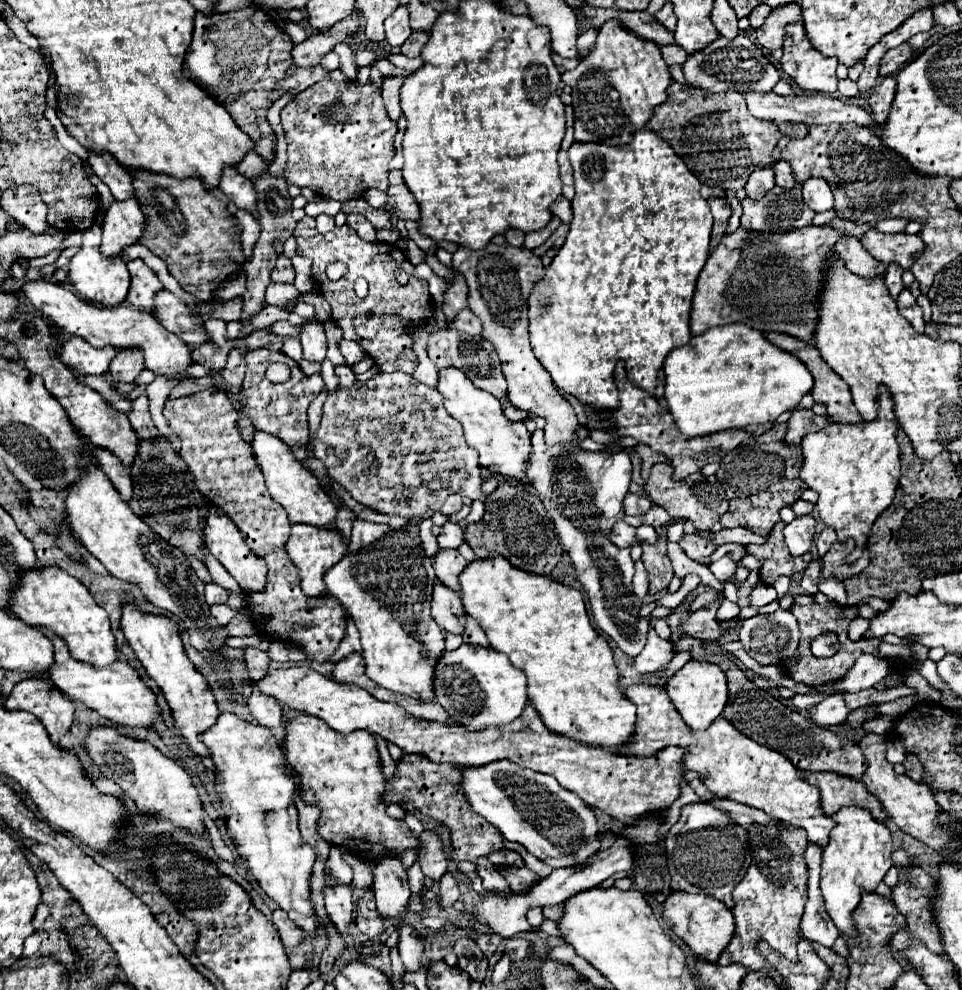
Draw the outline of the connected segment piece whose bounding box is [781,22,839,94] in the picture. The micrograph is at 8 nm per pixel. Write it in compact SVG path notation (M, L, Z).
M793 22L787 26L781 70L799 88L833 94L837 90L837 64L839 60L827 58L811 46L801 22Z

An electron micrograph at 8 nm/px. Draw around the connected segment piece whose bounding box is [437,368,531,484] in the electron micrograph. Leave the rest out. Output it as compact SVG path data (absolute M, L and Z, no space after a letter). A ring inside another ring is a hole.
M441 368L439 370L439 382L437 390L443 394L443 404L445 410L461 422L467 444L479 452L479 464L491 468L493 472L505 476L505 478L515 478L523 484L529 484L525 478L525 460L529 456L529 446L531 446L531 436L525 428L523 422L509 422L503 416L501 402L491 396L489 392L483 392L467 380L463 372L457 368Z

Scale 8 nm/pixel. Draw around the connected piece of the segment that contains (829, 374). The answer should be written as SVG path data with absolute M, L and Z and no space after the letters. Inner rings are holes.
M767 332L765 338L767 338L771 344L775 344L777 348L787 350L787 352L791 352L793 356L797 356L797 358L809 368L809 372L811 372L813 378L815 378L815 386L813 386L813 390L811 390L813 400L815 400L815 402L823 402L823 404L827 406L827 416L829 416L831 420L837 420L837 422L861 422L861 418L859 418L859 414L857 414L857 408L853 406L851 392L849 392L847 384L827 366L827 362L821 358L821 354L817 352L817 348L805 344L803 340L799 340L799 338L795 338L795 336L779 334L779 332Z

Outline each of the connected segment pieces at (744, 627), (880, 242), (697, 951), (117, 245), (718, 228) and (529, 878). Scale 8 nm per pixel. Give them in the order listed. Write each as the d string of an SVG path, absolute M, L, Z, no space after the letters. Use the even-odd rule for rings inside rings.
M777 610L775 614L757 614L753 618L741 620L739 626L739 642L745 646L747 654L755 658L759 664L779 664L783 666L783 658L791 658L799 646L799 624L789 610Z
M869 228L861 238L863 248L879 262L897 262L901 268L911 268L915 258L923 252L923 240L911 234L883 234L875 228Z
M671 892L663 904L663 920L665 924L693 950L695 956L705 960L717 960L721 950L727 946L727 942L733 938L735 922L731 910L715 900L713 896L703 894L685 894L685 892Z
M129 196L127 200L119 202L113 200L105 212L103 220L103 242L101 252L103 256L121 258L121 248L127 244L135 244L141 236L145 226L145 214L141 212L137 200Z
M709 198L707 200L709 206L711 206L711 212L713 212L713 232L711 232L711 246L709 250L715 250L717 244L721 242L723 234L725 234L725 228L727 228L727 220L731 216L731 208L727 204L727 200L721 200L721 198Z
M497 866L497 870L509 882L513 892L525 892L535 880L539 880L539 876L525 866Z

